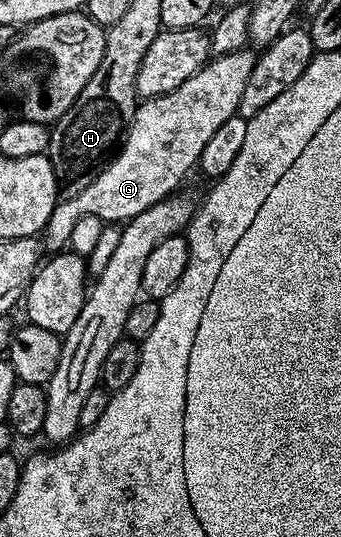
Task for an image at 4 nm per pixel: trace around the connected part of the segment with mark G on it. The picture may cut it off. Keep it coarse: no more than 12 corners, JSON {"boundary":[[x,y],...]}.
{"boundary":[[257,55],[205,62],[145,98],[116,159],[57,201],[42,231],[123,224],[175,195],[238,114]]}

